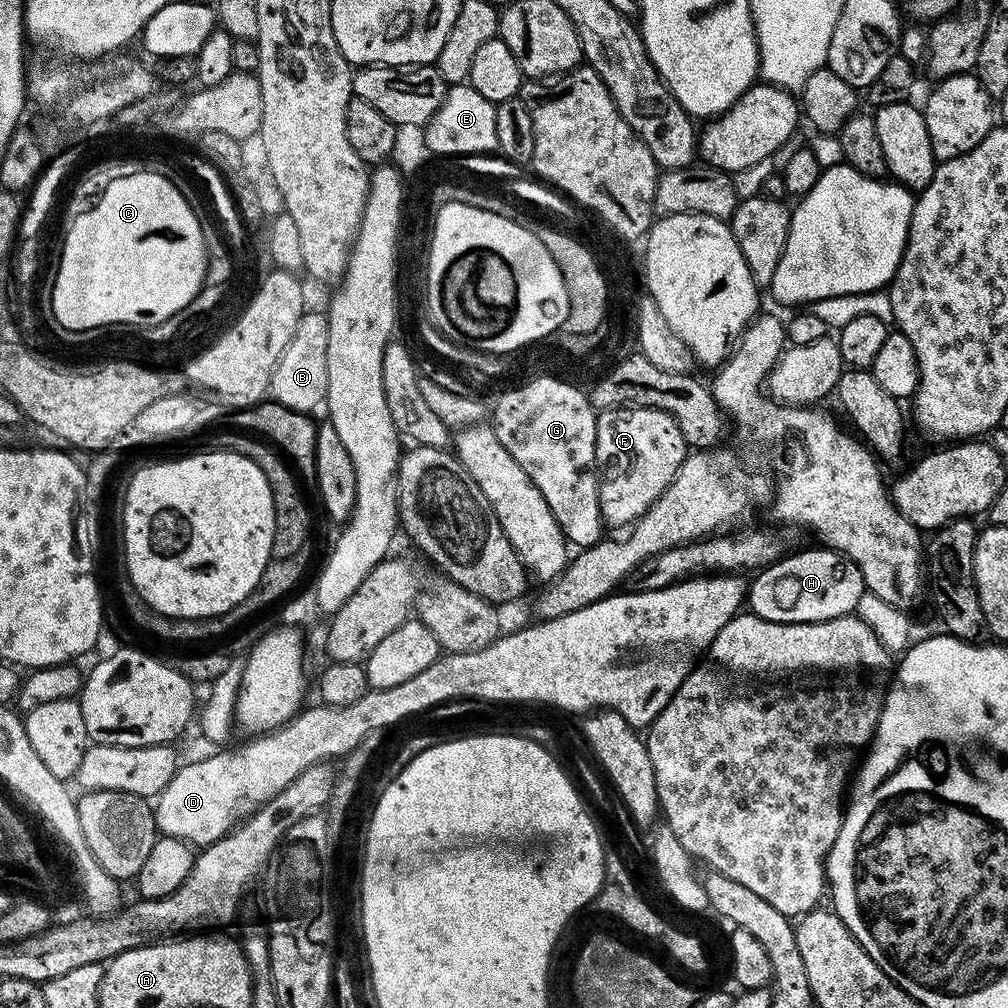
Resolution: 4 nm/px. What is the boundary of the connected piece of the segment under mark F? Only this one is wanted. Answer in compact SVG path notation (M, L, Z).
M609 408L596 418L596 472L599 476L600 512L605 521L628 526L638 513L652 505L667 490L678 474L682 462L690 454L690 445L682 438L678 422L657 408Z

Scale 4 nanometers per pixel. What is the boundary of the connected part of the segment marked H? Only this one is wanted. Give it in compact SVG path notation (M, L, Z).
M823 546L815 547L809 552L793 551L784 559L769 564L768 567L759 569L755 573L756 581L750 584L746 592L747 603L749 605L752 603L750 611L753 616L761 616L779 624L813 624L819 620L829 620L855 613L858 598L862 598L862 594L866 591L858 566L838 552Z

